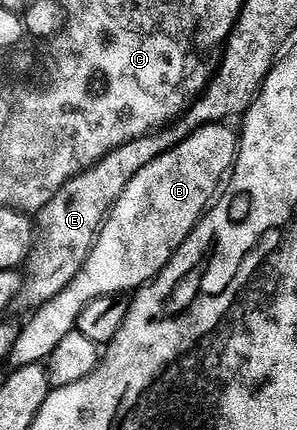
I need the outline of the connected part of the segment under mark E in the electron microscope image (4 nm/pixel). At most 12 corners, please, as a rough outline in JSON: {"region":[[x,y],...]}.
{"region":[[164,129],[114,149],[38,212],[19,306],[78,277],[128,182],[180,142]]}

